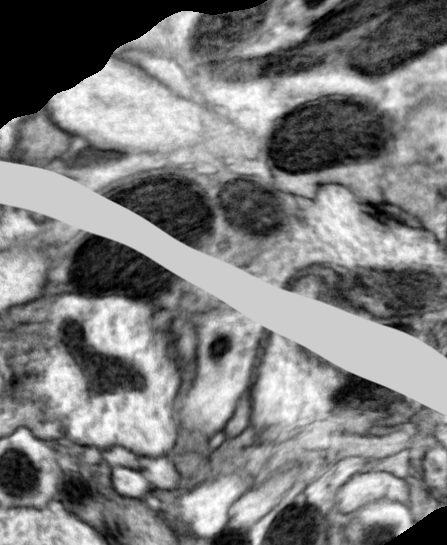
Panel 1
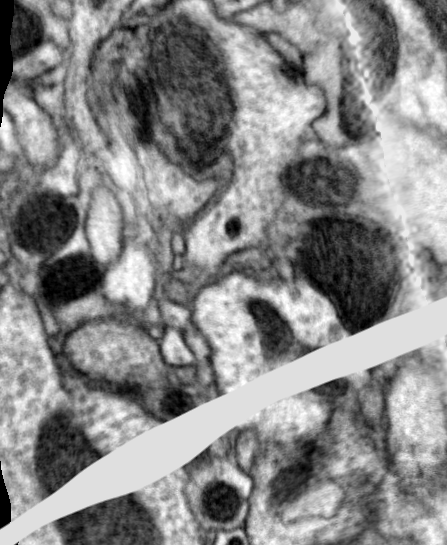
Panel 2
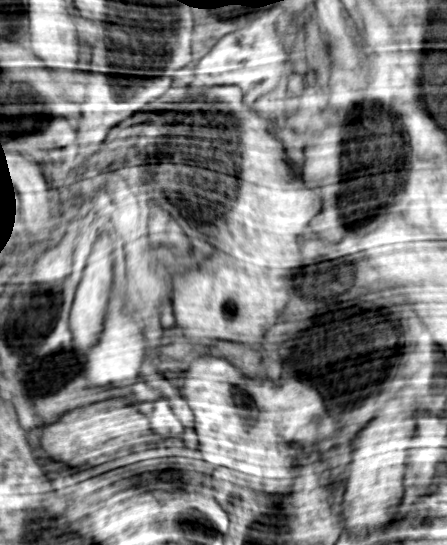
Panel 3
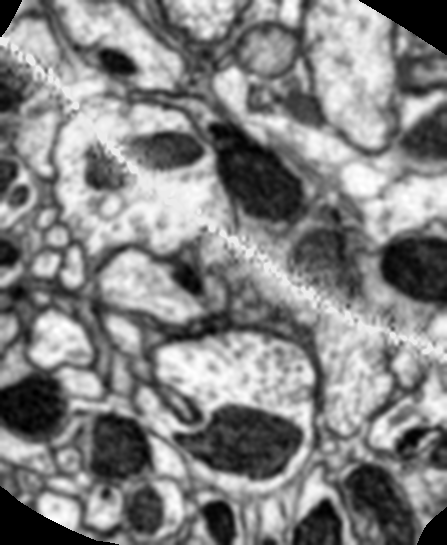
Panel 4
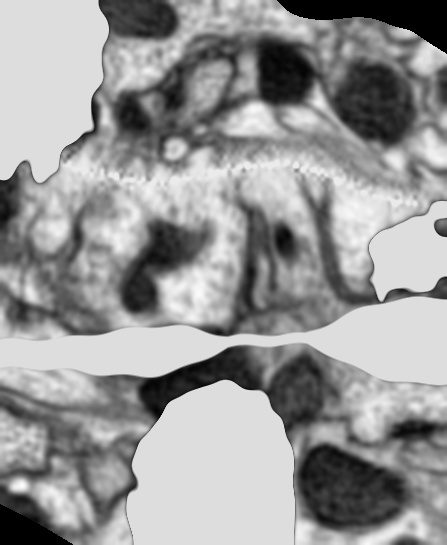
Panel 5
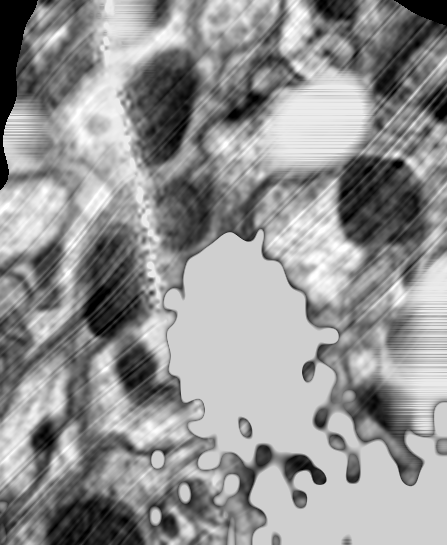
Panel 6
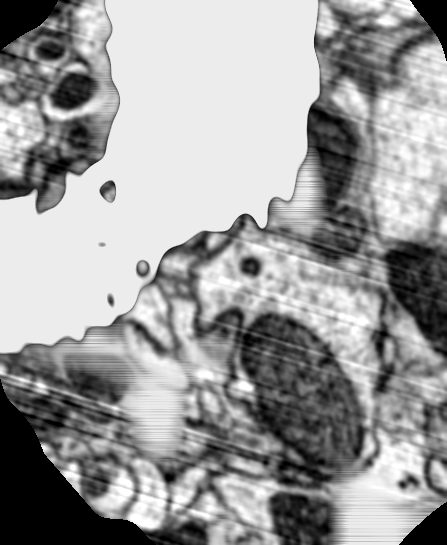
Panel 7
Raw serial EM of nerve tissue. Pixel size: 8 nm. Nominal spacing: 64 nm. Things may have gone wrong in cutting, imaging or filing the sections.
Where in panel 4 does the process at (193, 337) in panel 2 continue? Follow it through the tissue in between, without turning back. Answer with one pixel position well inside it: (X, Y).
(57, 236)

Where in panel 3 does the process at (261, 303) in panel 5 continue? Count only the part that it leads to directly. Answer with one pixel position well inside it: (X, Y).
(246, 358)

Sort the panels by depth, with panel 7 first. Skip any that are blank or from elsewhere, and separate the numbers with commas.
7, 3, 2, 1, 5, 6, 4

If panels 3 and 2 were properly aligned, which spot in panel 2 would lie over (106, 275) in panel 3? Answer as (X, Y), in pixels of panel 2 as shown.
(116, 209)

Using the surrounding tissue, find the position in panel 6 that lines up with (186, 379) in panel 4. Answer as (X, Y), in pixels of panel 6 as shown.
(336, 284)

